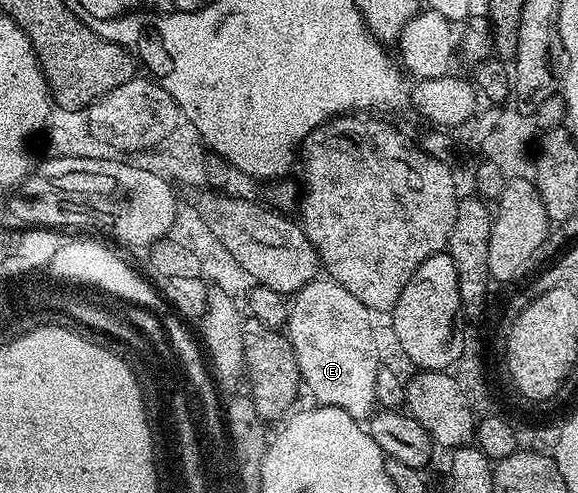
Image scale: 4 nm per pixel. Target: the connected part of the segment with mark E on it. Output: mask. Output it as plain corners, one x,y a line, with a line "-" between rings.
330,278
310,280
290,301
288,328
285,335
290,340
302,383
316,396
320,405
345,410
355,420
366,421
376,411
375,387
377,370
381,367
379,352
375,349
375,336
371,333
372,313
345,286

